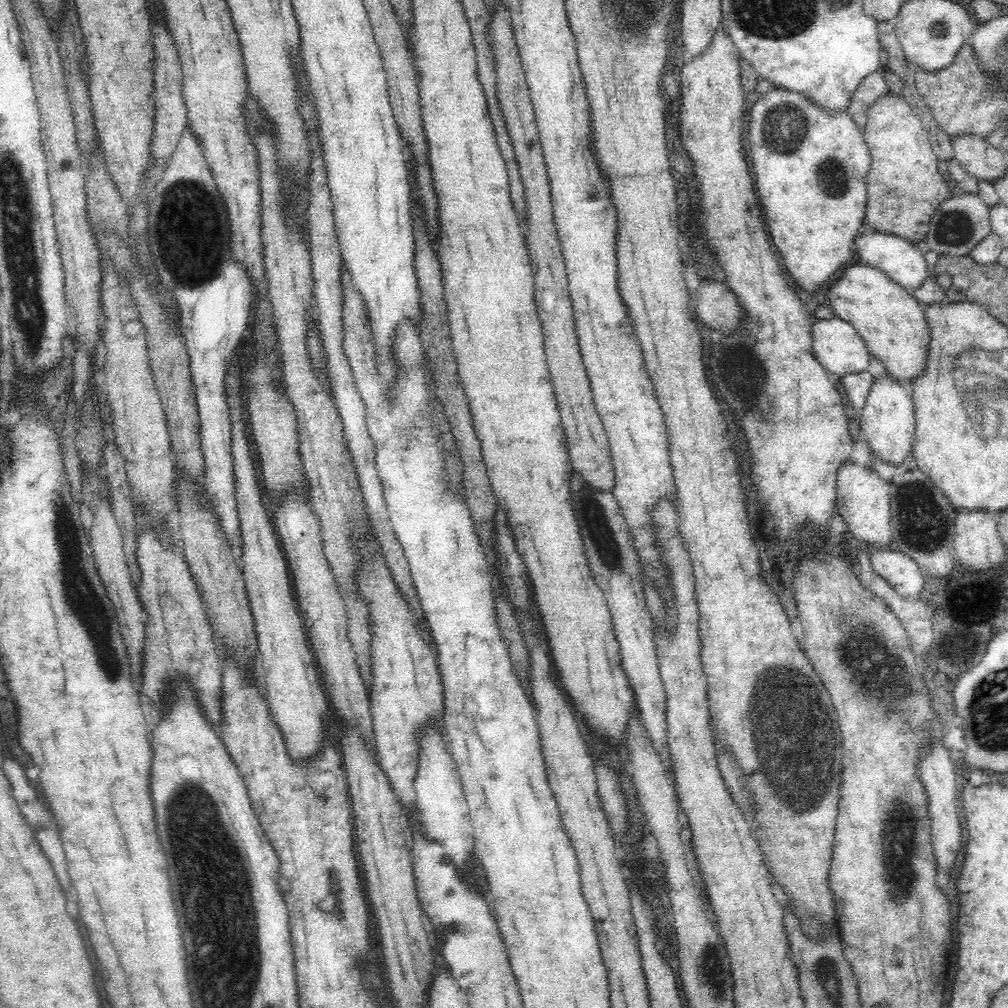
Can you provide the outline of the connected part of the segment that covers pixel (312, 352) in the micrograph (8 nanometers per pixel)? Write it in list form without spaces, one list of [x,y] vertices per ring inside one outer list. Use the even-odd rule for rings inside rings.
[[[310,304],[306,308],[307,320],[309,320],[308,330],[306,330],[306,351],[310,357],[310,365],[318,377],[323,390],[328,395],[332,395],[332,382],[330,382],[327,366],[325,365],[325,352],[319,331],[320,320],[317,316],[316,306]]]

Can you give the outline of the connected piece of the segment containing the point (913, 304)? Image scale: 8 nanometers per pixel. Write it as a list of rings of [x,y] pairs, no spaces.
[[[857,263],[846,268],[844,275],[840,276],[828,288],[828,292],[826,292],[827,299],[834,310],[835,317],[848,322],[858,332],[870,354],[882,360],[887,372],[897,381],[907,384],[912,378],[918,378],[924,372],[927,365],[930,331],[926,323],[923,307],[916,301],[916,297],[913,297],[909,290],[893,282],[879,269]]]

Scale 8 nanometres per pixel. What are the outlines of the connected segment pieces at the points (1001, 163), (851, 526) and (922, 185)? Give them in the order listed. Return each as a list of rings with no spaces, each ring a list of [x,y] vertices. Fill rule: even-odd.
[[[956,134],[952,141],[953,158],[962,168],[978,180],[994,182],[1006,172],[1006,161],[1001,148],[995,148],[984,136]]]
[[[848,460],[837,472],[835,510],[854,538],[864,540],[869,545],[880,548],[892,538],[890,499],[888,483],[872,467],[859,466]]]
[[[886,94],[878,98],[868,109],[868,120],[863,131],[868,151],[870,151],[870,170],[866,178],[866,192],[868,198],[865,207],[865,220],[870,226],[886,234],[895,234],[907,238],[913,243],[925,238],[928,222],[935,208],[946,198],[951,197],[945,177],[938,171],[936,162],[939,160],[928,139],[928,132],[924,129],[919,117],[902,95]]]

